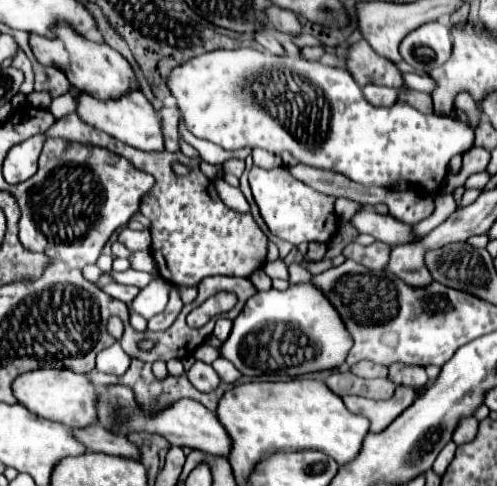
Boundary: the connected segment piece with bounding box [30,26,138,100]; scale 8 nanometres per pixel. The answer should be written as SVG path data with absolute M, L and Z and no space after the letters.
M58 26L56 34L58 38L54 40L30 34L30 46L40 64L60 68L74 88L78 88L80 92L92 94L94 98L100 98L100 100L116 100L132 90L138 90L138 80L132 66L114 48L110 48L108 44L96 44L86 38L80 38L80 34L76 34L68 26Z

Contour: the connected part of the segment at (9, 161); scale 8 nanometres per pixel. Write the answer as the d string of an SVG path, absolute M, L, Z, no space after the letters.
M36 134L28 140L24 140L22 144L12 146L12 152L6 154L4 164L2 164L6 182L18 184L18 182L28 180L37 172L38 154L42 150L42 142L44 142L44 136Z

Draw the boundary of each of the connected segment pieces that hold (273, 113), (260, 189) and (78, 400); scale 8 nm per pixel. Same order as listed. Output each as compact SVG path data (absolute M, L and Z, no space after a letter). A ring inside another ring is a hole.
M252 48L214 50L190 58L184 66L172 70L168 88L178 102L186 128L194 136L210 140L224 150L250 146L264 148L270 154L290 152L300 164L342 174L364 186L396 188L400 182L408 182L414 188L436 194L442 190L452 156L464 154L474 146L474 130L458 118L422 114L414 106L406 106L406 102L374 106L364 98L362 88L344 68L332 68L304 58L270 56ZM230 54L240 58L230 62Z
M253 165L248 180L264 222L278 238L284 238L298 246L302 242L328 242L336 234L338 218L334 216L334 198L324 196L298 182L286 168L268 172Z
M44 368L44 370L34 370L26 372L16 382L12 384L14 394L22 406L32 410L34 414L54 420L54 422L64 422L70 430L86 428L92 424L98 424L98 388L86 374L76 374L72 370L56 370L56 368Z

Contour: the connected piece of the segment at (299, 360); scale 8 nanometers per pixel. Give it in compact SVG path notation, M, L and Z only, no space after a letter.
M294 284L284 292L270 288L260 290L252 298L248 298L244 310L234 320L228 340L220 346L220 356L230 360L244 376L300 376L306 372L330 370L340 366L346 360L350 348L352 338L324 294L314 284Z

